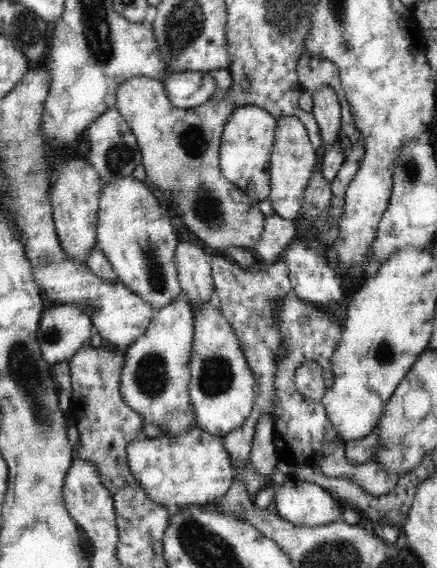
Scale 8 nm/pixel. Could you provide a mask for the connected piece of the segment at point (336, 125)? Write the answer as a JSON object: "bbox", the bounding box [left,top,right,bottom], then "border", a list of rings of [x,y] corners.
{"bbox":[312,85,341,145],"border":[[[324,85],[312,93],[313,117],[320,128],[324,145],[332,145],[338,139],[341,127],[341,107],[336,92]]]}

